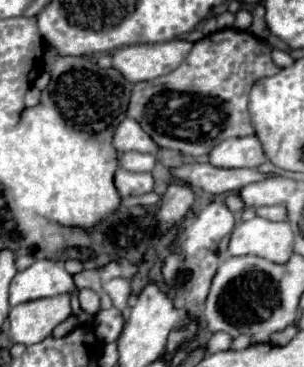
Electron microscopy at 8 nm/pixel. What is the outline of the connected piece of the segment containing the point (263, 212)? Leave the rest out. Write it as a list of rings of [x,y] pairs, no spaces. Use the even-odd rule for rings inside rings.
[[[273,205],[273,207],[257,207],[255,213],[259,217],[265,217],[269,221],[285,221],[287,219],[287,209],[281,205]]]

